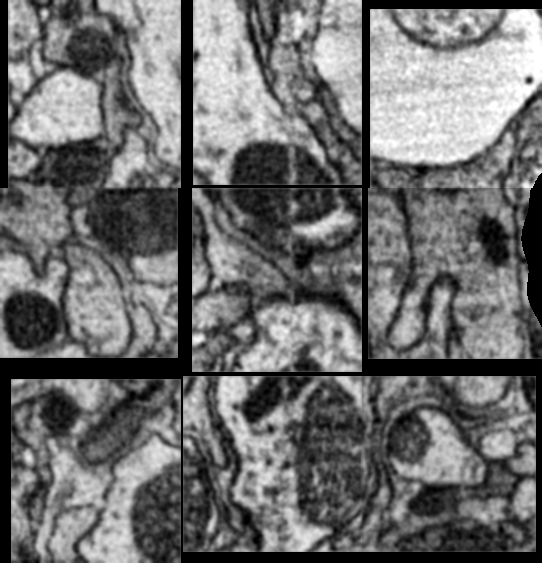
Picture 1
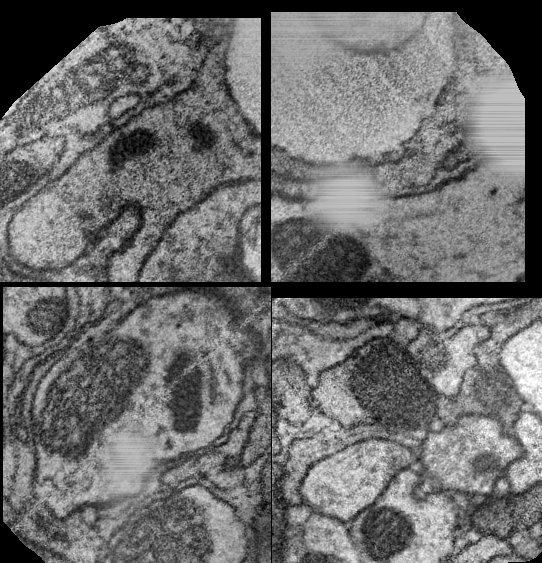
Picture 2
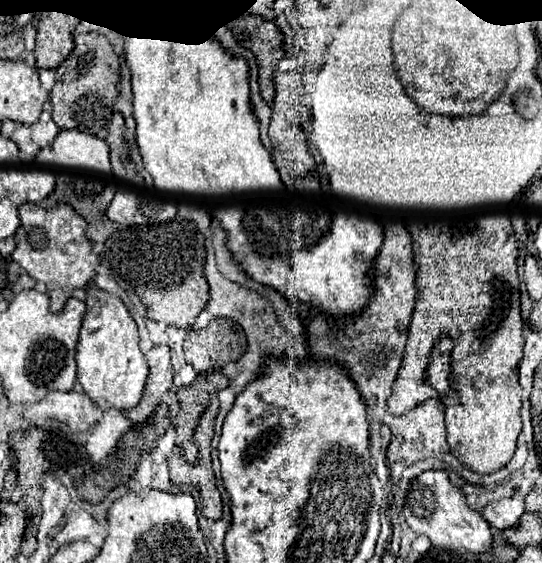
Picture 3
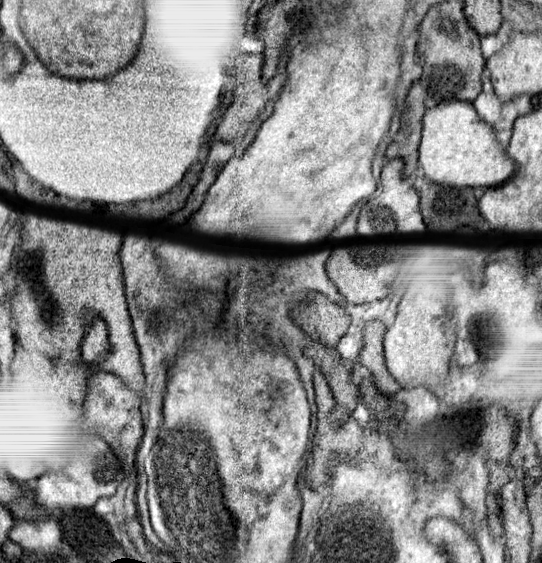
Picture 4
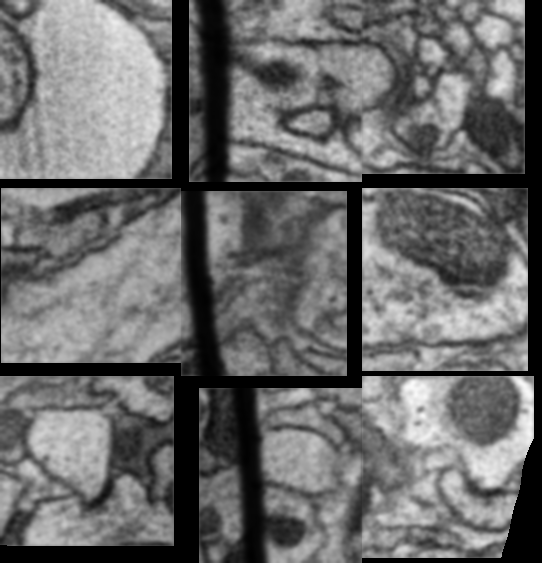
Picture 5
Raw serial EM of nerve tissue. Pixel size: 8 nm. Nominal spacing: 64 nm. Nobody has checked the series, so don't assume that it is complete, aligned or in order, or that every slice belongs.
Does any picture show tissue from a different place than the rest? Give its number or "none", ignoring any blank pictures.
none

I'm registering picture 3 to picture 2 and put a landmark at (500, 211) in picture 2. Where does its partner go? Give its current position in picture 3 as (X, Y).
(200, 90)

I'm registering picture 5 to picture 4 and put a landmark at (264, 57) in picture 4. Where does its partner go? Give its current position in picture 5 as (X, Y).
(18, 248)

